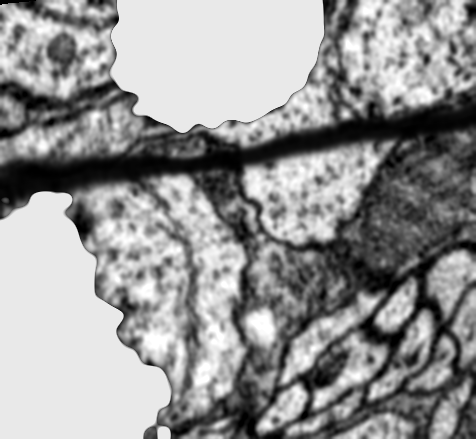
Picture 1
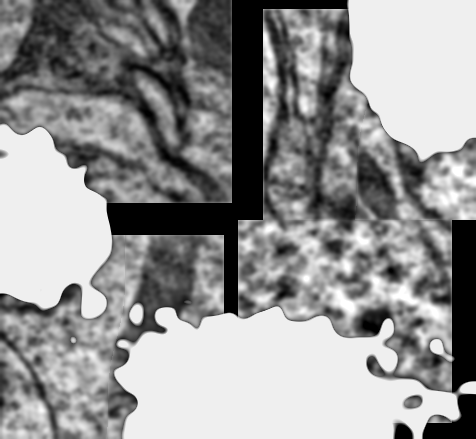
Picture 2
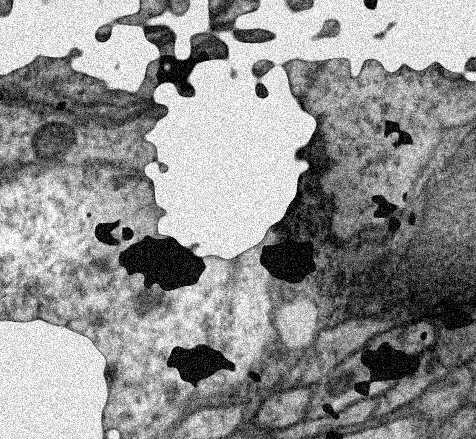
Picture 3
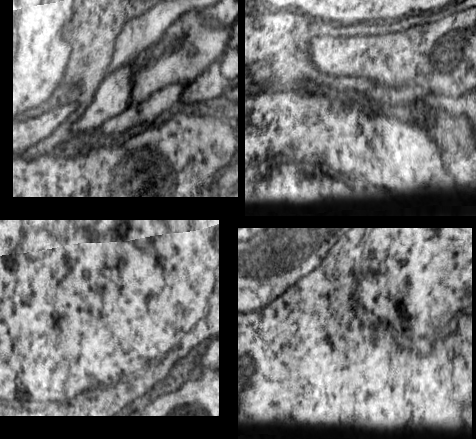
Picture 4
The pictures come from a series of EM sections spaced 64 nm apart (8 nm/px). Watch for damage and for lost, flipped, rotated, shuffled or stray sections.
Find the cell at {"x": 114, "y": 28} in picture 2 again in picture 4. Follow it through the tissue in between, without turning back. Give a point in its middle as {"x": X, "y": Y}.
{"x": 113, "y": 93}

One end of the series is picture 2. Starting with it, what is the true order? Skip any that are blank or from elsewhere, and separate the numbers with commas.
2, 4, 1, 3

